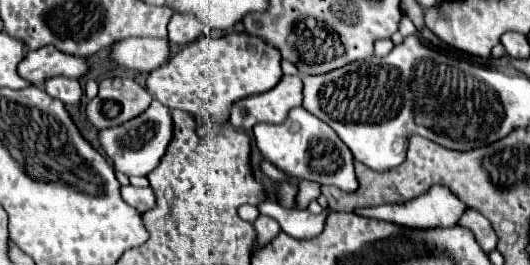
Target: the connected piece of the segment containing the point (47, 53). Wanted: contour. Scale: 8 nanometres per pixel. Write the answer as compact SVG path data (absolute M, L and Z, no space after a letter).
M45 45L41 49L27 51L23 61L17 65L17 73L21 79L39 87L45 83L45 79L55 75L67 75L75 79L83 77L87 73L87 59L71 57L57 51L53 45Z

